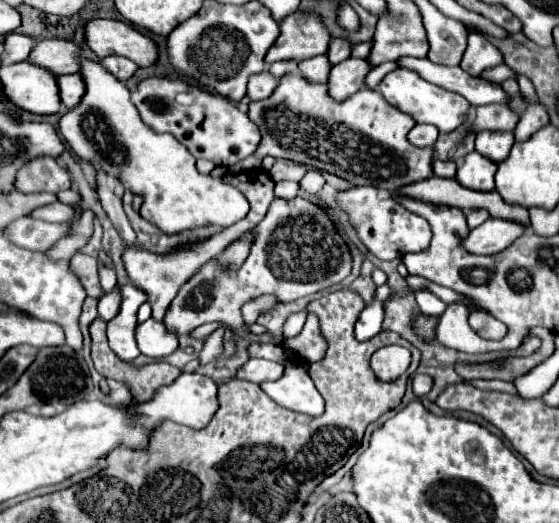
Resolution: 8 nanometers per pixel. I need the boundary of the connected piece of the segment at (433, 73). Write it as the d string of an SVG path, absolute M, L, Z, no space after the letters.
M409 56L397 58L397 66L413 70L423 80L465 96L475 108L483 104L505 102L505 92L501 90L499 84L473 78L465 74L459 66L443 66L443 64L431 62L429 58L409 58Z

